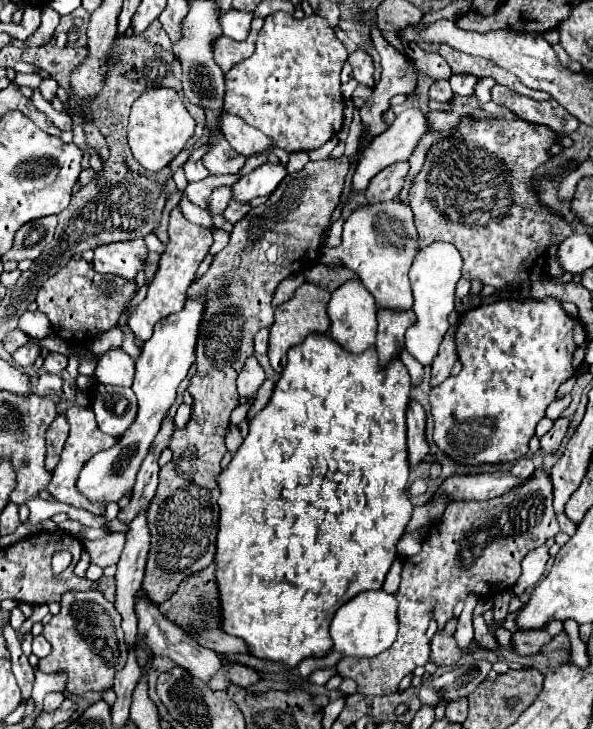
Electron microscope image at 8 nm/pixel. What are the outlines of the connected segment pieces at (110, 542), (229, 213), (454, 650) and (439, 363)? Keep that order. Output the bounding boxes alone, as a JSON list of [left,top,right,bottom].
[[83,533,125,569],[223,201,249,223],[431,619,479,667],[429,333,457,387]]

